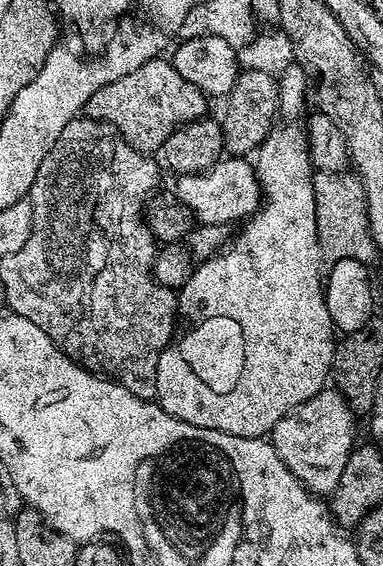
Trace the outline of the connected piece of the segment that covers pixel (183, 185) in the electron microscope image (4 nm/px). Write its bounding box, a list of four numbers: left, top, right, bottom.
[174,155,262,225]

